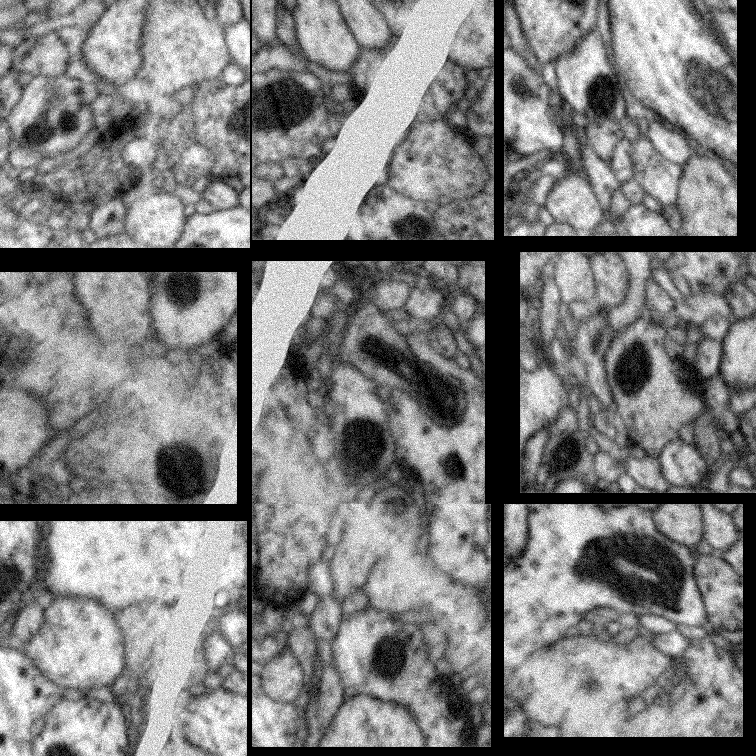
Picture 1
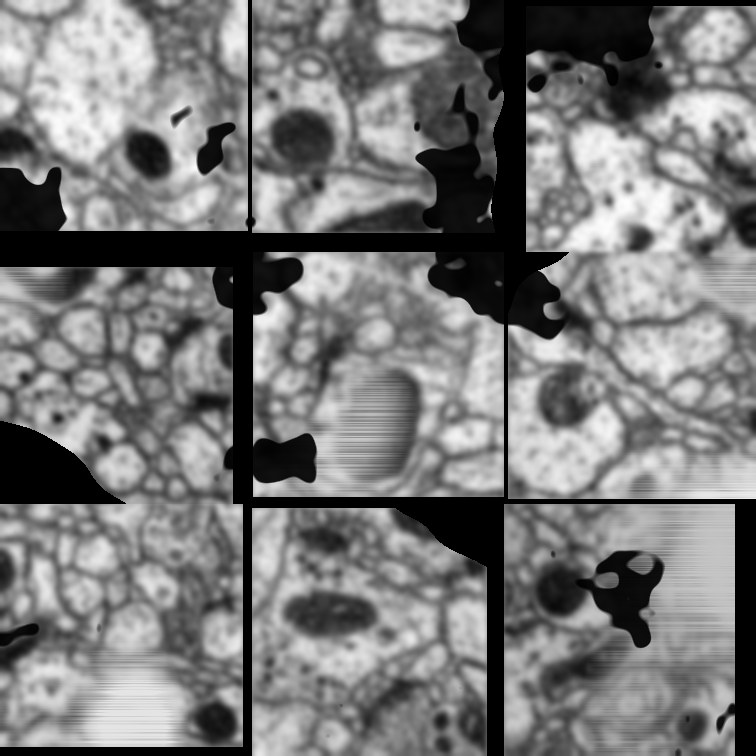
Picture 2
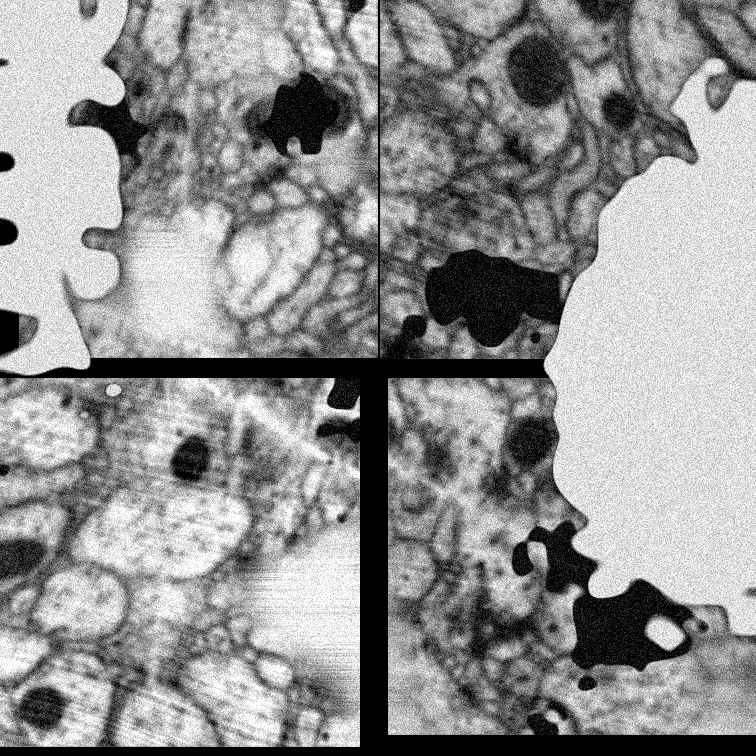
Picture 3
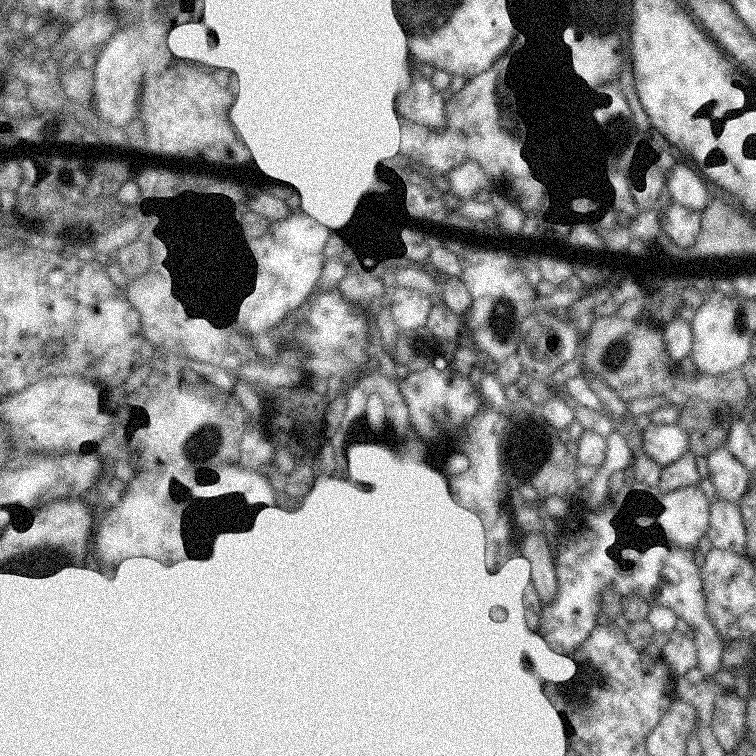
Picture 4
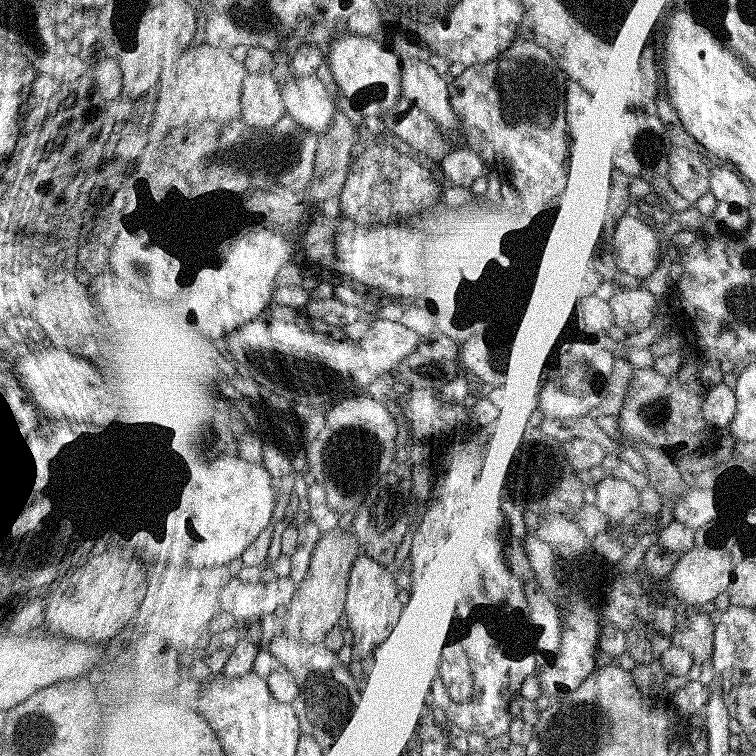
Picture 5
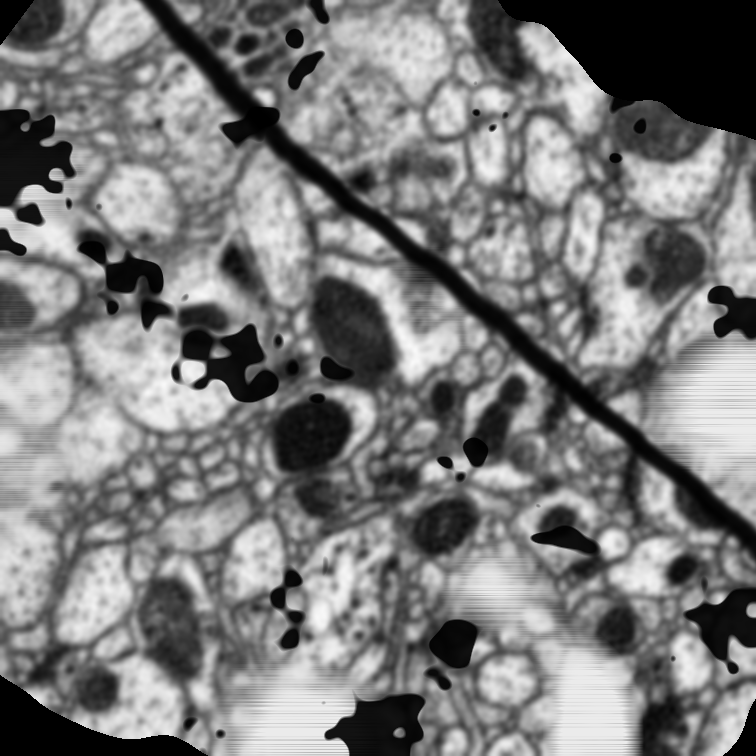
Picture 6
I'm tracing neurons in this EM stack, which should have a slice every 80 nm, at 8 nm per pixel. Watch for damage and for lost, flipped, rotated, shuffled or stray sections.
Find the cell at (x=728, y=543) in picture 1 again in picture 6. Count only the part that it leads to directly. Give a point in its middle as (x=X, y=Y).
(x=539, y=717)

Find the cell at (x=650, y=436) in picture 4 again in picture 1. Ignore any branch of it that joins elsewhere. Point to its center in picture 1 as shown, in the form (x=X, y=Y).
(x=683, y=465)

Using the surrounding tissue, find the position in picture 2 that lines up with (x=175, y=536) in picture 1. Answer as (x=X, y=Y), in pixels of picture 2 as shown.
(x=93, y=104)

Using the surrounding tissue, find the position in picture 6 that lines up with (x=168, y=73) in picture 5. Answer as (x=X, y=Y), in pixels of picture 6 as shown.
(x=389, y=9)

